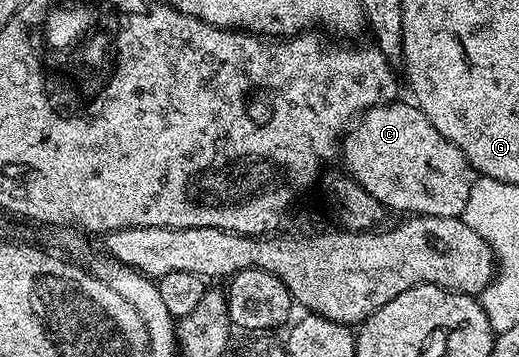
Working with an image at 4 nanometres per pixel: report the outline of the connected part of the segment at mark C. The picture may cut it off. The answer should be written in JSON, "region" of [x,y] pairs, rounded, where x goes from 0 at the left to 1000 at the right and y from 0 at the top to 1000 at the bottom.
{"region":[[[748,283],[730,291],[726,300],[713,300],[701,311],[688,336],[688,350],[678,353],[674,364],[663,375],[657,392],[657,457],[665,471],[667,487],[696,524],[703,529],[703,541],[715,541],[719,552],[726,552],[726,563],[734,563],[738,580],[761,591],[784,591],[786,605],[794,602],[832,602],[834,608],[884,608],[890,605],[896,585],[896,563],[904,557],[904,529],[911,510],[911,482],[900,462],[900,443],[888,429],[888,417],[881,417],[881,406],[873,406],[857,384],[850,384],[850,373],[842,373],[842,361],[834,361],[834,339],[827,339],[827,328],[819,328],[815,308],[798,286],[769,289],[771,283]]]}

